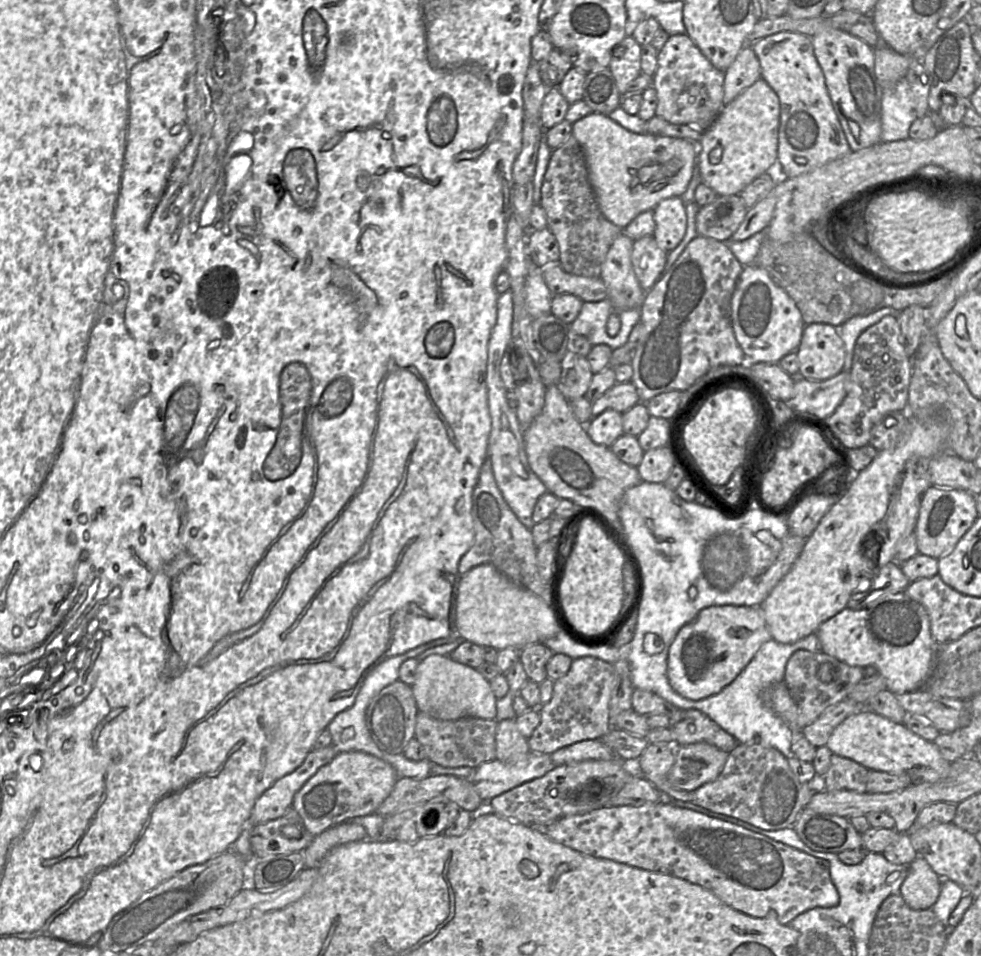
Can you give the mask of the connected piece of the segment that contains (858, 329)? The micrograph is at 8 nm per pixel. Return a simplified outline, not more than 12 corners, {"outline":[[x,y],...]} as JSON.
{"outline":[[885,307],[854,316],[839,329],[844,342],[842,371],[852,367],[857,338],[886,316],[898,318],[901,311]]}

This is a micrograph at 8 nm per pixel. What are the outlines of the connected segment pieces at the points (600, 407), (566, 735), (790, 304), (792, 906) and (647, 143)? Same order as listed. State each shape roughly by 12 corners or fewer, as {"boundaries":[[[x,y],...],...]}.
{"boundaries":[[[615,383],[592,403],[593,417],[640,402],[635,385]],[[573,659],[538,707],[530,750],[552,754],[606,735],[617,675]],[[743,267],[731,321],[747,363],[778,364],[806,326],[765,270]],[[668,802],[544,827],[782,925],[833,907],[828,861]],[[574,122],[599,210],[621,229],[681,197],[696,143]]]}

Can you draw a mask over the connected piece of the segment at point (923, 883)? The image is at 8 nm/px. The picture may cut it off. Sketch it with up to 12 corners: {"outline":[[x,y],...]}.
{"outline":[[916,856],[900,886],[912,909],[931,908],[941,877]]}

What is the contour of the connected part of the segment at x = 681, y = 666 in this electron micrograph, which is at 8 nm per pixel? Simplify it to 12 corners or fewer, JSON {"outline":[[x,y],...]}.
{"outline":[[760,606],[705,608],[669,648],[693,701],[736,679],[771,634]]}

